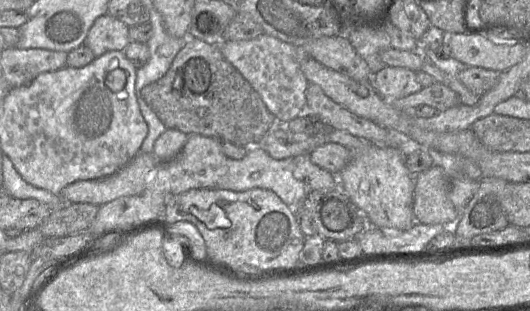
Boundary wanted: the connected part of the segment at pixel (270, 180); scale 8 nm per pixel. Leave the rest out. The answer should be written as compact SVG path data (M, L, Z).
M253 146L248 148L243 159L228 159L228 172L218 181L215 188L236 192L254 188L266 189L277 194L287 206L295 207L301 203L304 204L304 199L309 191L304 183L293 176L293 169L293 157L277 160L259 146Z

